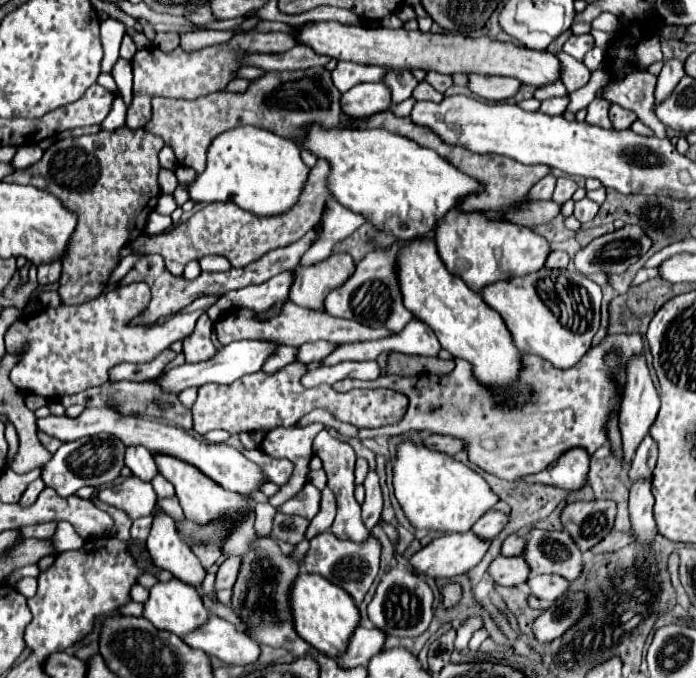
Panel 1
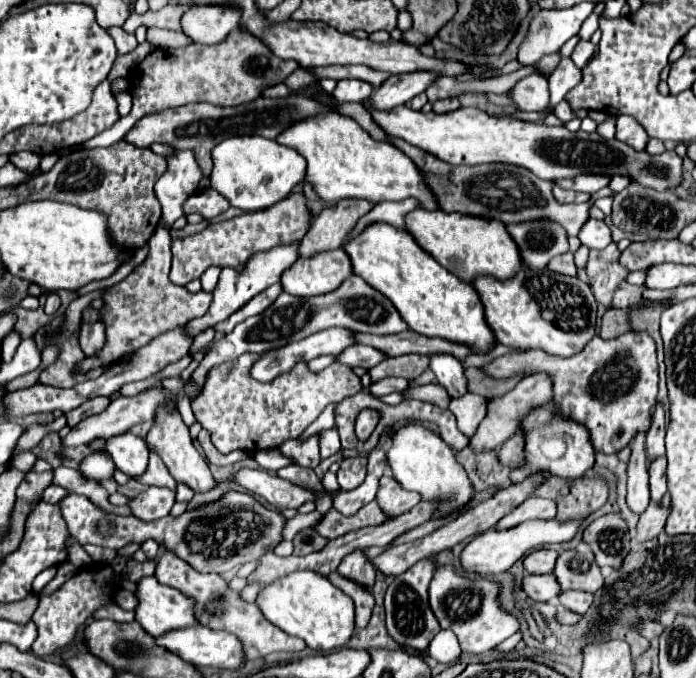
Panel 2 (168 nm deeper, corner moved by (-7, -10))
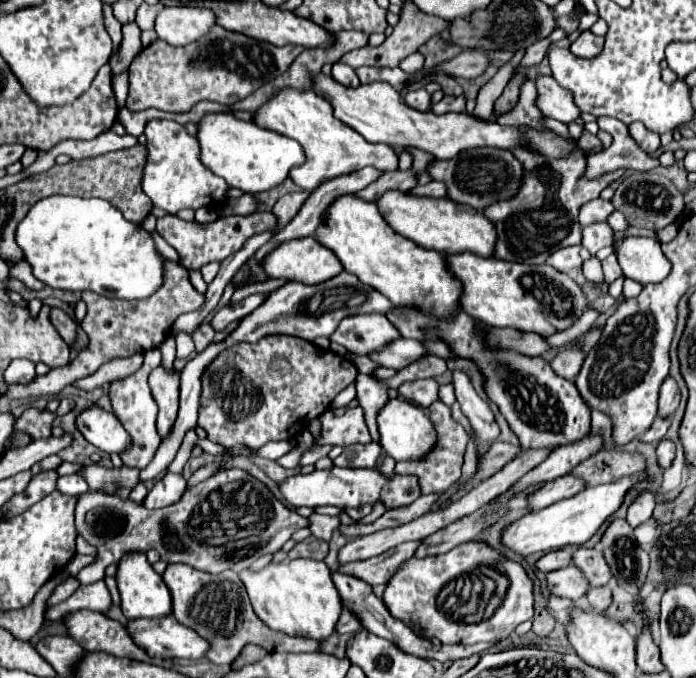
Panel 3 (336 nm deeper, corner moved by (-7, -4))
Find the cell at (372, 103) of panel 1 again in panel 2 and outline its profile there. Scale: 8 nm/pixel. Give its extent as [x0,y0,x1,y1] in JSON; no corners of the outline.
[370,71,438,111]

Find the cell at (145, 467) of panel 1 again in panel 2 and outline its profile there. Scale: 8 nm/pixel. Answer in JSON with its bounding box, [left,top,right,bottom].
[104,433,148,477]

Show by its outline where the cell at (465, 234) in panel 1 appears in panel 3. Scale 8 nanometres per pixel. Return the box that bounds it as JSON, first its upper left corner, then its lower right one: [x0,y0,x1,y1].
[378,191,498,257]

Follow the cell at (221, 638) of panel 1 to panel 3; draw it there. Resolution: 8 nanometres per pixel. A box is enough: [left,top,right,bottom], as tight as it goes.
[126,617,210,661]

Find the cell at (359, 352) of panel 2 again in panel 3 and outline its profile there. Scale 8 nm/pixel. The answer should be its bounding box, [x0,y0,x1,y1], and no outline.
[368,337,426,369]

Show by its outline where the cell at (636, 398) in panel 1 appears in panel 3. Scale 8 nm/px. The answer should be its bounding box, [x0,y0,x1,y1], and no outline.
[626,491,656,527]

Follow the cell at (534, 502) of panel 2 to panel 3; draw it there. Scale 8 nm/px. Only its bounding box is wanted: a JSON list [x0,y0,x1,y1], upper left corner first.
[526,477,584,511]

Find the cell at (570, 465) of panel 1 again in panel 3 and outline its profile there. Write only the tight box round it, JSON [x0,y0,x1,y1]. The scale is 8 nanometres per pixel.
[388,309,590,451]

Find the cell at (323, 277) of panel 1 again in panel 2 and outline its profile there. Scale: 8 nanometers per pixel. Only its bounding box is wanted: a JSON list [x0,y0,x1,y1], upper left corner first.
[282,249,352,297]

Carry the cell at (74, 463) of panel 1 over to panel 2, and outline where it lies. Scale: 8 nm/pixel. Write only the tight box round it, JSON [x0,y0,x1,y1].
[80,453,114,481]

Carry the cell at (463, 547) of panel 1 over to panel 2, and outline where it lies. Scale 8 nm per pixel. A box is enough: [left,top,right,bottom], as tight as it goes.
[462,519,584,575]

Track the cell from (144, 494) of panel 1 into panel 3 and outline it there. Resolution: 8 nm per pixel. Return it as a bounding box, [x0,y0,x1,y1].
[144,473,186,509]

